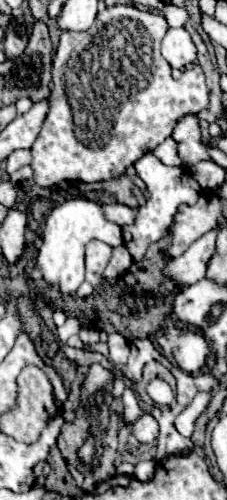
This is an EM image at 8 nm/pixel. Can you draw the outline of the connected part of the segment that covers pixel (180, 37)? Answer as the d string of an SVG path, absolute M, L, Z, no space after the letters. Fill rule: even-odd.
M168 29L162 39L162 57L176 69L196 61L196 47L186 29Z

